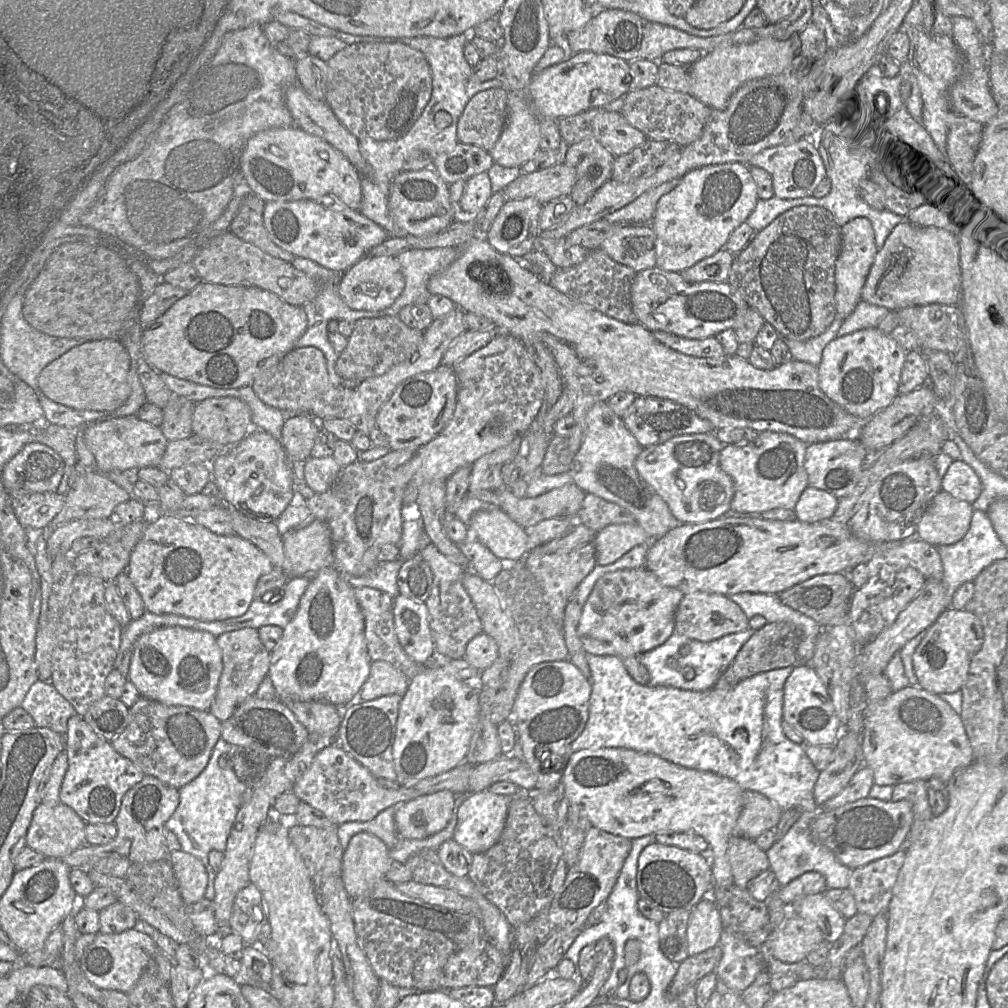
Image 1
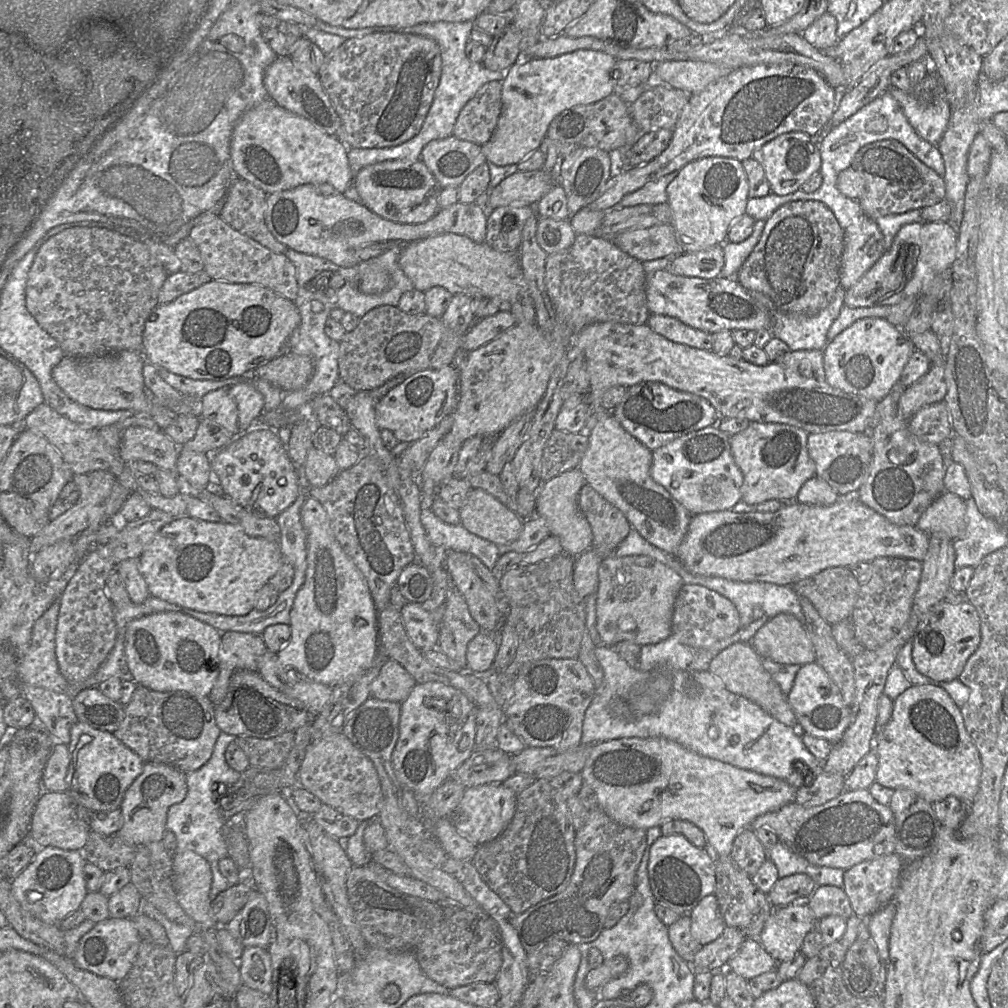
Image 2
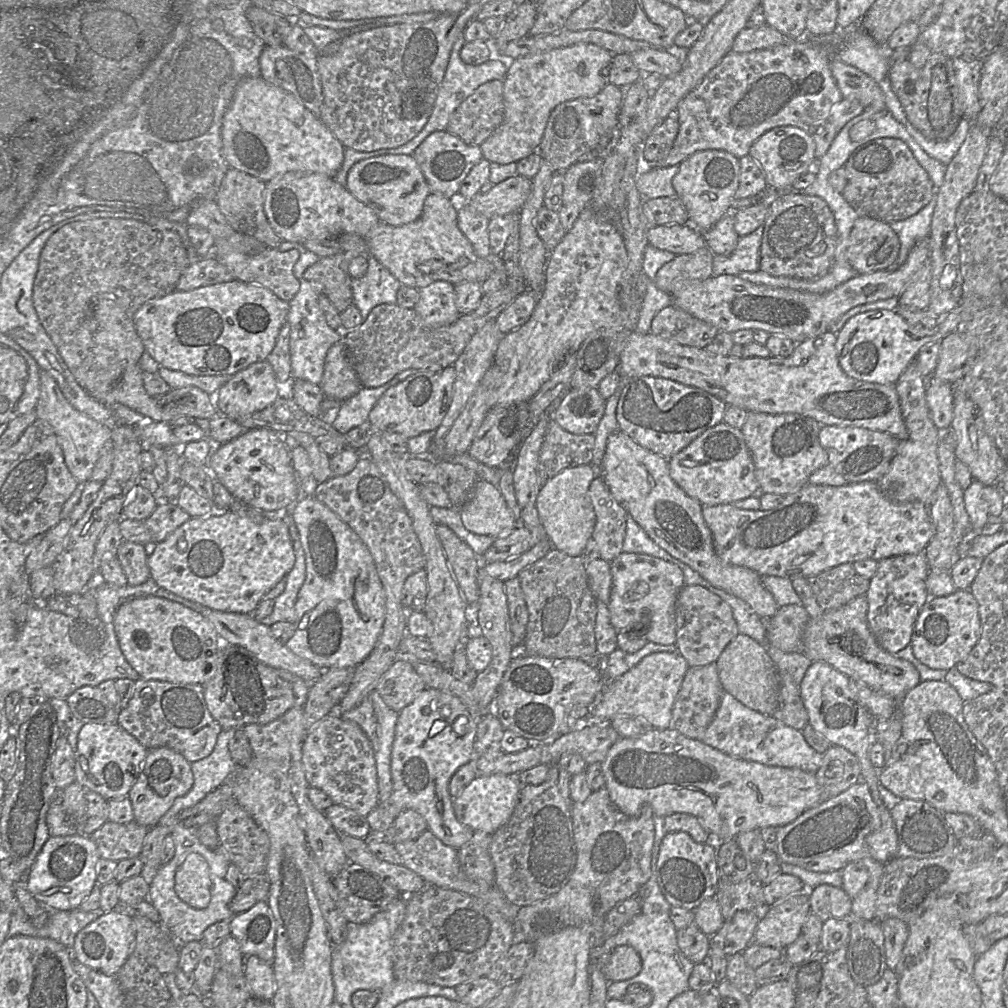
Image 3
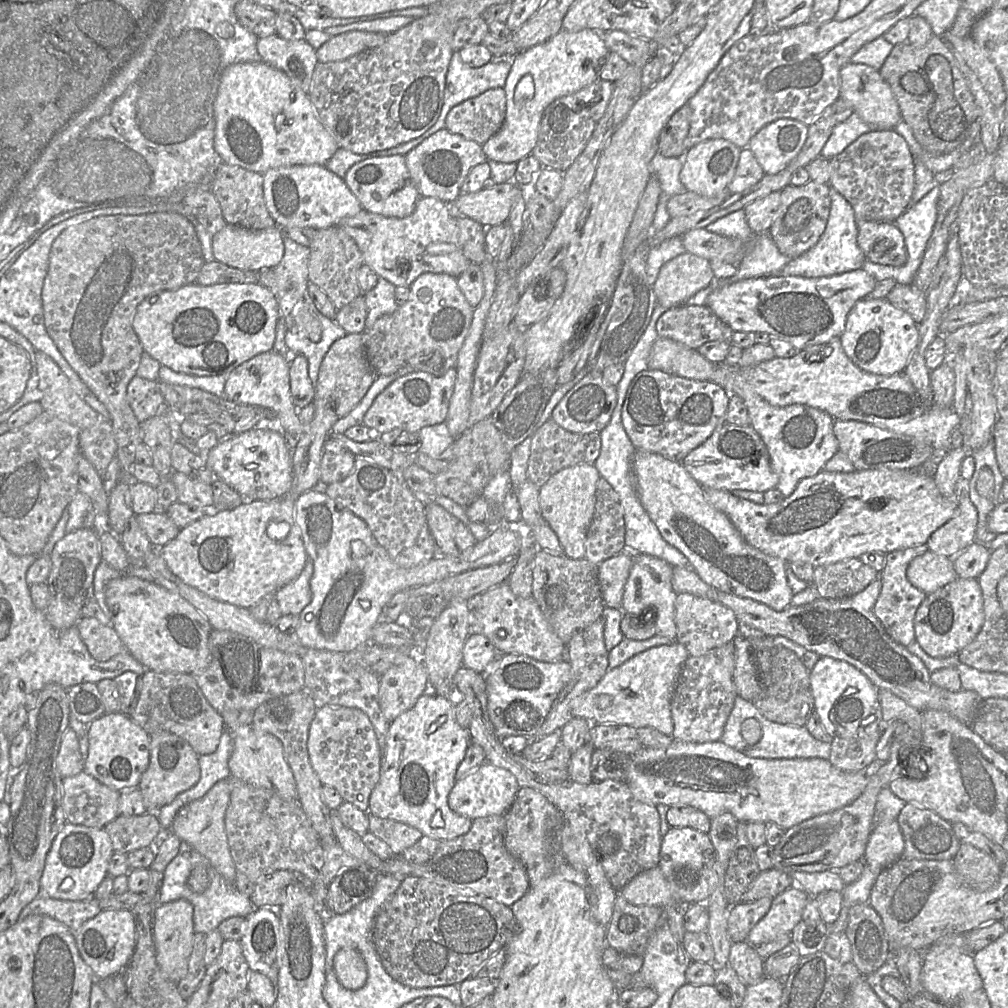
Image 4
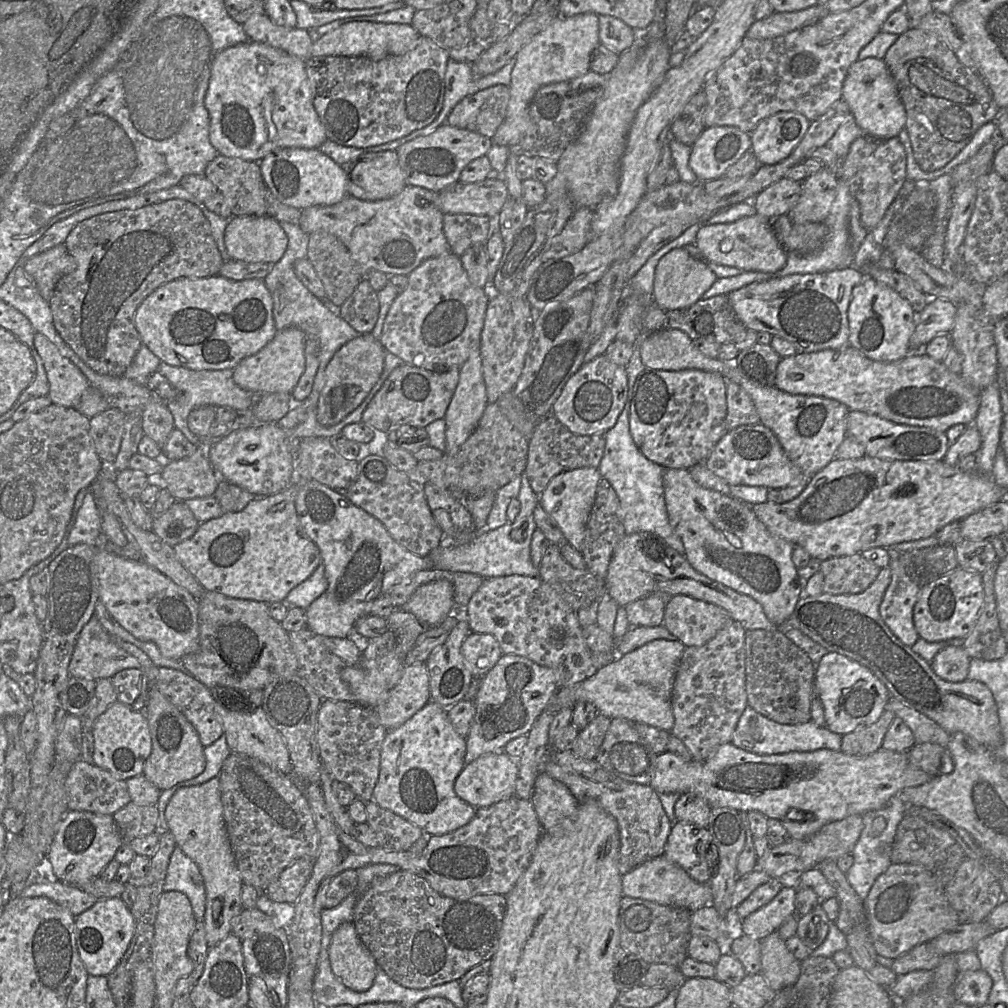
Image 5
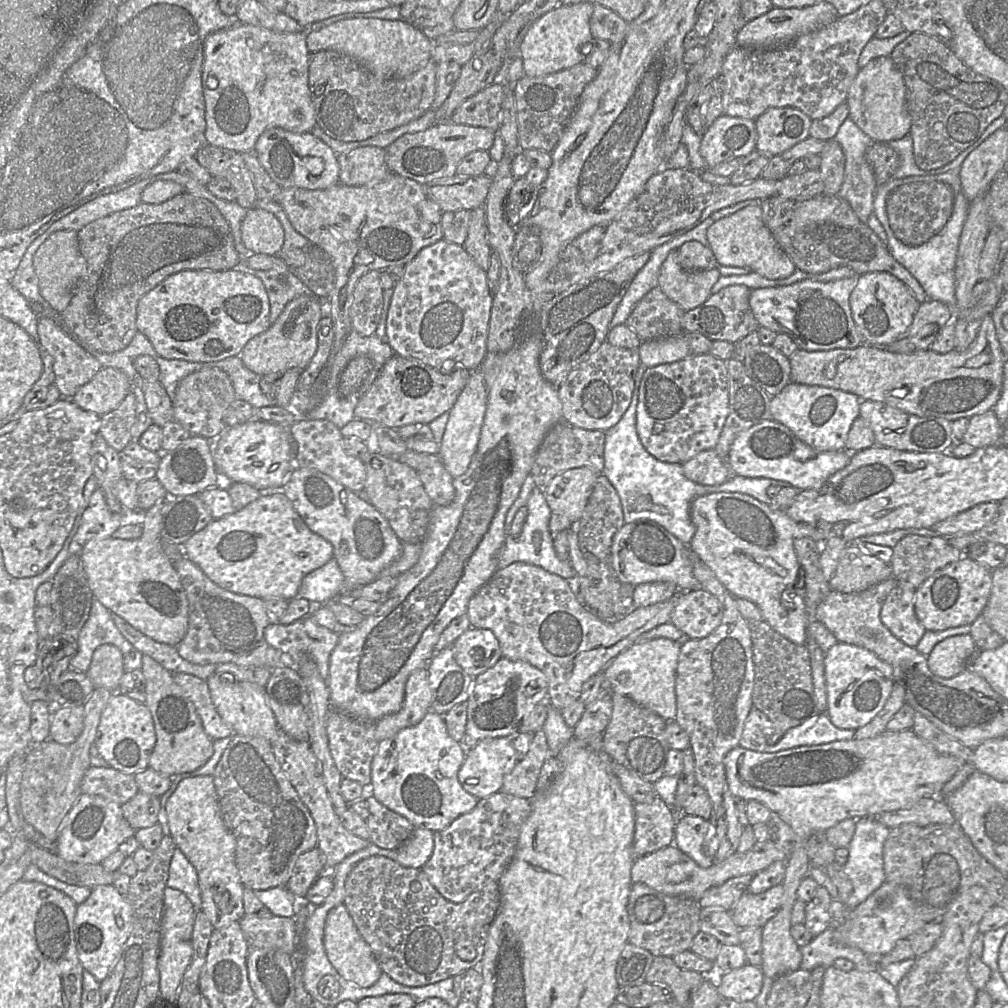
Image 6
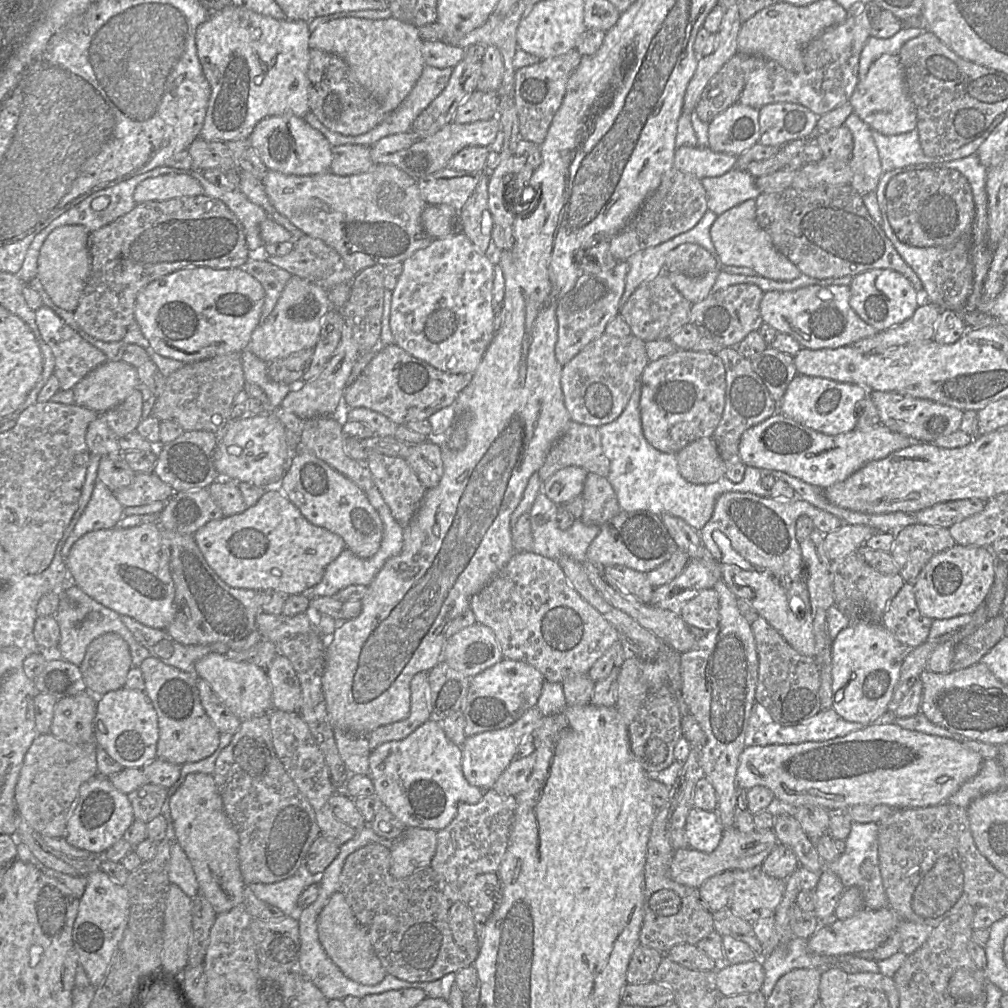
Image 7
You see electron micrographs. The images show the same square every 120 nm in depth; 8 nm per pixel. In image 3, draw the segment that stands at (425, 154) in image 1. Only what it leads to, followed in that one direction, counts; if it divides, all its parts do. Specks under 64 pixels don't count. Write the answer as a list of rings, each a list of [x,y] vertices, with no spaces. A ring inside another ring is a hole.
[[[461,33],[455,43],[453,44],[449,61],[447,64],[447,68],[441,83],[441,86],[439,88],[439,92],[434,104],[434,108],[432,111],[432,114],[425,125],[425,127],[422,129],[422,131],[414,137],[411,141],[408,143],[398,147],[398,148],[389,148],[389,149],[380,149],[372,152],[359,152],[356,150],[353,150],[351,148],[345,148],[344,149],[344,161],[337,172],[337,174],[334,176],[335,180],[341,184],[342,186],[346,187],[347,183],[347,177],[350,169],[358,162],[361,162],[366,159],[384,156],[384,155],[413,155],[415,150],[424,142],[424,140],[430,136],[432,133],[436,131],[445,131],[447,130],[450,116],[452,113],[460,106],[460,104],[469,97],[480,85],[491,81],[491,80],[499,80],[501,82],[504,82],[506,77],[506,72],[508,69],[508,61],[494,55],[491,59],[488,61],[480,64],[480,65],[470,65],[467,63],[464,63],[460,57],[460,51],[465,45],[466,41],[464,39],[463,33]]]

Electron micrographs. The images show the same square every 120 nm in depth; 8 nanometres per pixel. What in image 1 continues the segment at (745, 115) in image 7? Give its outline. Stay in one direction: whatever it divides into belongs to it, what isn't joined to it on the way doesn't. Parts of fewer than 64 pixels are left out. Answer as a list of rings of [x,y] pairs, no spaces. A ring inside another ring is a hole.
[[[720,163],[688,171],[674,189],[659,199],[651,220],[657,238],[656,266],[669,272],[681,272],[725,248],[732,231],[747,220],[758,199],[749,167],[743,163]]]

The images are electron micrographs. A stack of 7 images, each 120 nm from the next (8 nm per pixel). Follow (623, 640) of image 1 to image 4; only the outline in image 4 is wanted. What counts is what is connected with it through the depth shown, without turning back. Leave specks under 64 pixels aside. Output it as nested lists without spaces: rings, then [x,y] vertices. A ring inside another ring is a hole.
[[[633,554],[633,562],[625,584],[621,609],[624,613],[641,621],[641,613],[646,613],[650,607],[656,610],[657,636],[676,639],[675,601],[677,593],[672,586],[673,566],[665,560],[644,554]]]

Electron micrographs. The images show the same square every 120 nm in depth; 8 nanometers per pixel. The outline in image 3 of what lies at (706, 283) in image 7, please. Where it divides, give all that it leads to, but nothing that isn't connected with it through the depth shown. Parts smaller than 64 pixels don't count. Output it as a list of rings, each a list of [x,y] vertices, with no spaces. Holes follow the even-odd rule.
[[[707,246],[691,254],[678,255],[658,270],[654,283],[670,294],[675,284],[706,280],[712,276],[713,256]]]

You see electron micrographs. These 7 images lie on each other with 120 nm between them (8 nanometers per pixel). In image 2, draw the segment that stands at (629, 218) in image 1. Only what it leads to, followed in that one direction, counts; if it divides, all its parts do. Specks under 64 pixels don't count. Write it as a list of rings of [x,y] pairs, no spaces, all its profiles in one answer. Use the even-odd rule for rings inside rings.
[[[672,172],[655,181],[646,183],[640,189],[625,195],[613,209],[623,209],[642,204],[662,204],[667,203],[666,189],[668,185],[677,177],[678,172]]]

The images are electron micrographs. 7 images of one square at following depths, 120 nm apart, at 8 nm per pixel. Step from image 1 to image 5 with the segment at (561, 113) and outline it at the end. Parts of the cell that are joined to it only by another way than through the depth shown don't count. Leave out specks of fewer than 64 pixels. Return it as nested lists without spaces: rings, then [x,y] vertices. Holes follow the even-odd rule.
[[[583,13],[557,17],[523,46],[515,56],[506,117],[491,138],[492,144],[518,147],[529,125],[529,105],[536,92],[545,85],[568,81],[590,71],[591,55],[599,44],[598,15]]]

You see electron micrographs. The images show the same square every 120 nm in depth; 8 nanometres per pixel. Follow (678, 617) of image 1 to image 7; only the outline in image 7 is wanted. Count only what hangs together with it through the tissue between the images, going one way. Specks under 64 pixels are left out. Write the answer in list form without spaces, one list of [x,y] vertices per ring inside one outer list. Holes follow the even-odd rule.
[[[704,589],[683,606],[680,616],[690,628],[710,631],[719,623],[719,608],[717,592]]]

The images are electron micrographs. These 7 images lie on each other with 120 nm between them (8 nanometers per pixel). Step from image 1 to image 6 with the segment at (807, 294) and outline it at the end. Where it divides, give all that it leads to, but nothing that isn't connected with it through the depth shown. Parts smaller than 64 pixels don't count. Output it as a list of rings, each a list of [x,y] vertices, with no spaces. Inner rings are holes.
[[[833,138],[826,141],[820,153],[819,168],[823,183],[823,195],[838,195],[844,177],[845,157],[840,144]]]

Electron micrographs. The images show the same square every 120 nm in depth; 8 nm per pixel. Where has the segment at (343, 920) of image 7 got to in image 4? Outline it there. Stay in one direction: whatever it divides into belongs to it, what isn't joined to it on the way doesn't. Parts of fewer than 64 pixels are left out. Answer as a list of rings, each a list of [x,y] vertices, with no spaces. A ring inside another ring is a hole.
[[[340,949],[333,958],[333,967],[338,981],[346,989],[357,990],[366,983],[365,961],[354,949]]]

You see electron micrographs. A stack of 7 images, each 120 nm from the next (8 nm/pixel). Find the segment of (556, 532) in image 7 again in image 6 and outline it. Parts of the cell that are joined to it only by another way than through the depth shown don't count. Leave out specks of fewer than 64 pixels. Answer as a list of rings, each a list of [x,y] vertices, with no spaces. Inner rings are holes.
[[[536,486],[532,489],[525,507],[527,508],[527,515],[522,532],[516,537],[506,536],[505,542],[498,554],[498,568],[505,568],[514,562],[524,562],[539,566],[552,574],[556,574],[574,583],[577,577],[575,570],[569,561],[560,559],[554,549],[553,538],[549,529],[552,511],[545,500],[544,493]]]

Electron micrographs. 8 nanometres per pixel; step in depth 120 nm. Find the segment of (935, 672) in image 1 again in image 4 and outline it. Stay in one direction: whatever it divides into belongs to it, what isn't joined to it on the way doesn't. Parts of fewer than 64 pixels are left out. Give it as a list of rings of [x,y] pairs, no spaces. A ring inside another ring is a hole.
[[[956,578],[926,595],[914,618],[915,641],[933,658],[958,654],[969,645],[984,622],[983,596],[977,579]]]

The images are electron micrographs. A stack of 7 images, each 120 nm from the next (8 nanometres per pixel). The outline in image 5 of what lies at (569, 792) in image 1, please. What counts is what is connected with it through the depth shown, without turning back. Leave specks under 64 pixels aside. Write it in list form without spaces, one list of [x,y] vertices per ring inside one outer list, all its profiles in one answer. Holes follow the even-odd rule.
[[[728,742],[720,745],[704,761],[687,761],[669,751],[657,754],[655,772],[649,785],[658,794],[695,793],[711,807],[729,807],[746,812],[759,811],[767,818],[781,821],[791,838],[802,840],[812,836],[830,822],[879,809],[890,798],[898,795],[900,790],[923,785],[931,778],[933,777],[910,764],[906,752],[890,751],[882,747],[867,756],[852,756],[840,750],[829,749],[760,755]]]

